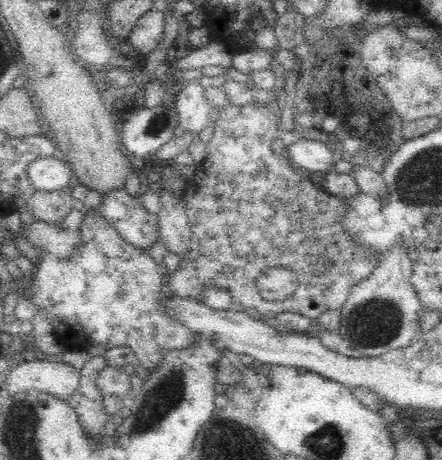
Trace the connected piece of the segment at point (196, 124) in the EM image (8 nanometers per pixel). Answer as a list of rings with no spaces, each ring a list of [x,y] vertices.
[[[198,80],[187,81],[173,101],[179,127],[197,135],[212,124],[214,116],[205,100],[204,89]]]

